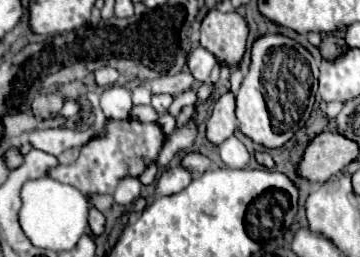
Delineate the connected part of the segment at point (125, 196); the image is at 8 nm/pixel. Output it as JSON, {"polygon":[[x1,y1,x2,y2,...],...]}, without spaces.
{"polygon":[[127,176,127,178,123,178,123,180,119,182,113,198,115,198,117,204,127,206,127,204,133,204,133,202,139,198,139,192,141,192,141,182,139,182,139,178]]}

